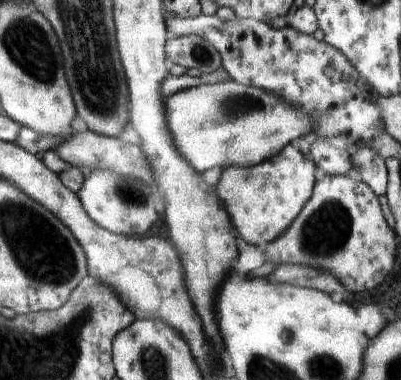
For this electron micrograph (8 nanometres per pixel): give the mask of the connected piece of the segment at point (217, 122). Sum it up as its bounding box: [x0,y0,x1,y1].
[166,80,312,173]

